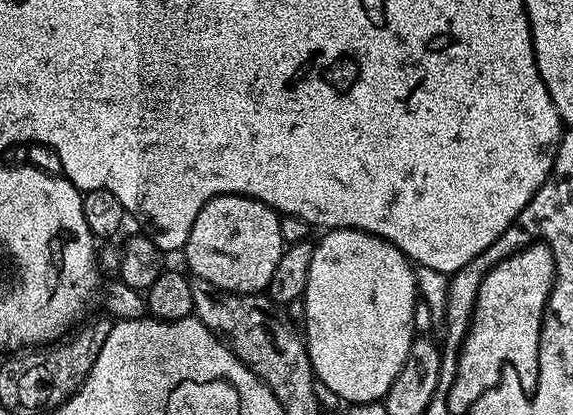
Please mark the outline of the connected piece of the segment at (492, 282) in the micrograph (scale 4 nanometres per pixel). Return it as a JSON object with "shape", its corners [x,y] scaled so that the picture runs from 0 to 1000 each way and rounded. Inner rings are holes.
{"shape":[[[930,581],[895,617],[860,641],[841,675],[836,711],[853,716],[853,735],[874,735],[867,754],[874,769],[874,802],[864,817],[888,817],[888,855],[895,860],[895,913],[923,957],[934,945],[946,839],[948,759],[969,677],[969,627],[963,600],[942,581]],[[878,711],[878,720],[871,720]]]}

